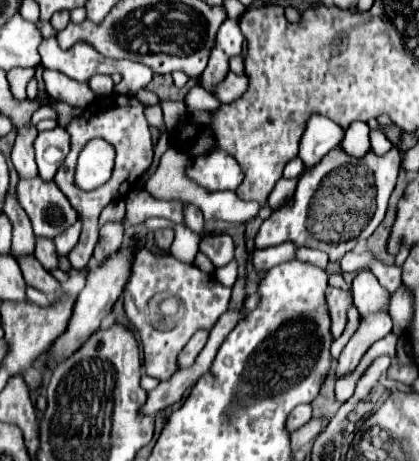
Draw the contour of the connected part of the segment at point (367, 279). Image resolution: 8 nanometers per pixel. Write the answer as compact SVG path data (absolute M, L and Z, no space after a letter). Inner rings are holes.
M359 271L353 279L353 299L355 299L355 307L361 315L361 325L359 329L353 333L353 337L349 339L349 343L345 345L341 357L339 357L339 365L337 365L337 373L339 377L351 369L357 367L359 359L365 355L365 351L375 343L379 341L381 337L389 335L391 333L391 327L393 327L393 319L391 319L391 313L389 313L389 299L391 299L391 293L379 283L379 279L369 273L369 271Z

